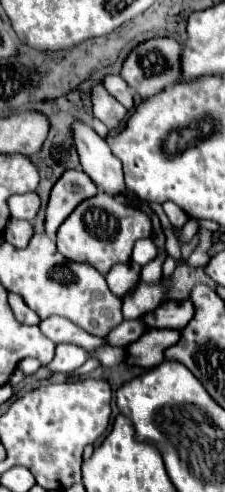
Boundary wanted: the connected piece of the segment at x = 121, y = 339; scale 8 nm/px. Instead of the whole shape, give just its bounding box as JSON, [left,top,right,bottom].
[104,320,146,348]

